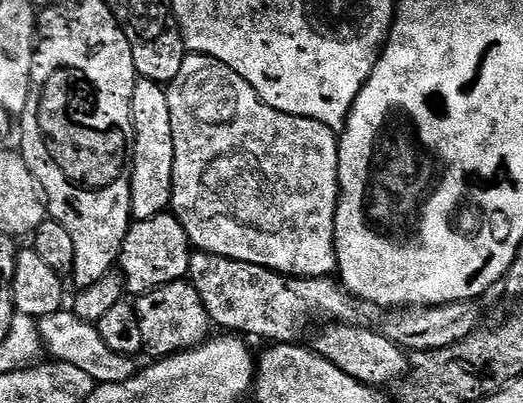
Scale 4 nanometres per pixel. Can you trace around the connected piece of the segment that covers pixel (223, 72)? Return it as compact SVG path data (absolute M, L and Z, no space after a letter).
M189 53L183 67L179 67L179 75L175 75L175 79L168 82L167 92L171 107L171 135L175 139L171 212L187 231L190 242L202 253L214 253L243 263L255 263L259 267L267 267L271 271L285 273L289 277L330 276L337 267L337 256L333 251L333 219L337 210L337 194L341 190L337 154L338 134L331 127L315 119L303 119L299 115L287 115L283 111L275 111L275 107L267 107L267 103L263 103L255 95L251 83L235 75L235 71L219 63L219 59L211 59L207 55Z

